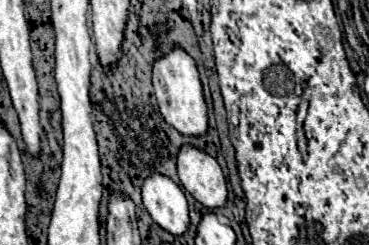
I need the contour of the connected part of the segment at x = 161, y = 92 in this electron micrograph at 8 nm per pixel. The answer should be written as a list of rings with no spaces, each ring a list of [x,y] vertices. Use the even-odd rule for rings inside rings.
[[[174,46],[172,50],[154,58],[152,84],[154,84],[154,94],[158,100],[160,112],[170,126],[180,130],[180,134],[184,136],[198,136],[208,130],[208,108],[204,102],[198,68],[184,48]]]

